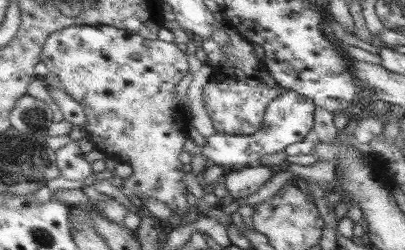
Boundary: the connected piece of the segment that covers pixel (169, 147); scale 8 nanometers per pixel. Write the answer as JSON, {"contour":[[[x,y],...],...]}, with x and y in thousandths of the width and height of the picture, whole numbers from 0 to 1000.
{"contour":[[[188,100],[158,108],[146,124],[123,132],[101,188],[96,244],[111,260],[119,288],[138,300],[146,332],[156,344],[156,356],[160,356],[160,376],[175,384],[175,392],[180,392],[180,400],[200,424],[205,456],[210,456],[210,496],[200,508],[205,508],[210,528],[215,528],[215,548],[220,548],[220,560],[230,572],[232,596],[252,608],[264,628],[281,636],[286,648],[314,656],[323,668],[323,680],[328,680],[328,692],[323,692],[319,708],[304,716],[299,748],[294,748],[294,760],[304,768],[304,780],[309,780],[309,788],[333,780],[348,800],[358,788],[388,796],[388,804],[398,804],[398,812],[405,812],[412,828],[417,828],[422,872],[440,872],[449,876],[452,888],[462,888],[474,836],[462,816],[462,800],[457,800],[457,772],[462,772],[462,760],[452,716],[454,692],[447,684],[449,652],[442,644],[440,628],[442,612],[457,600],[457,588],[467,564],[467,552],[462,548],[467,468],[440,416],[435,376],[430,372],[432,344],[447,308],[452,308],[452,300],[464,300],[462,236],[447,196],[437,192],[427,168],[407,168],[388,152],[375,160],[353,156],[333,132],[299,120],[286,108]]]}

